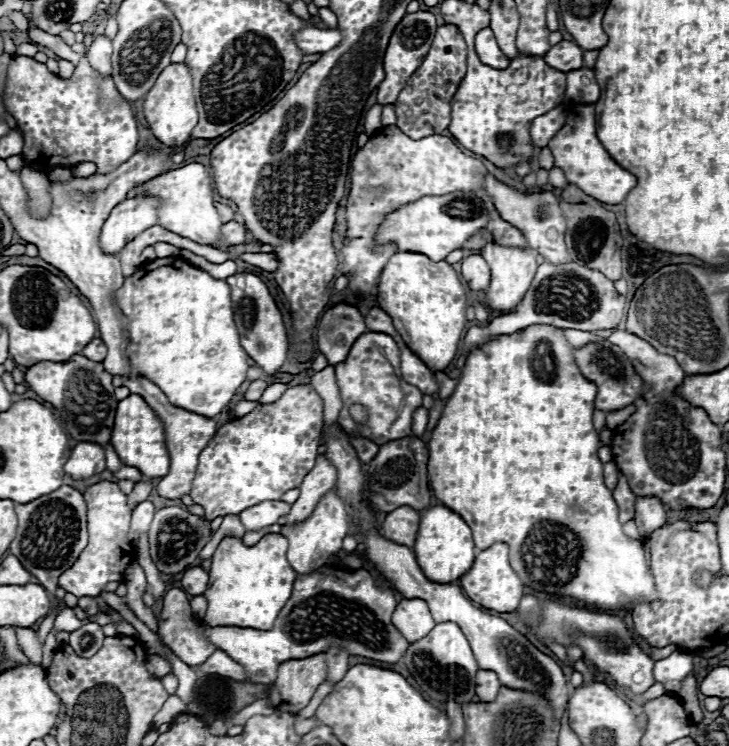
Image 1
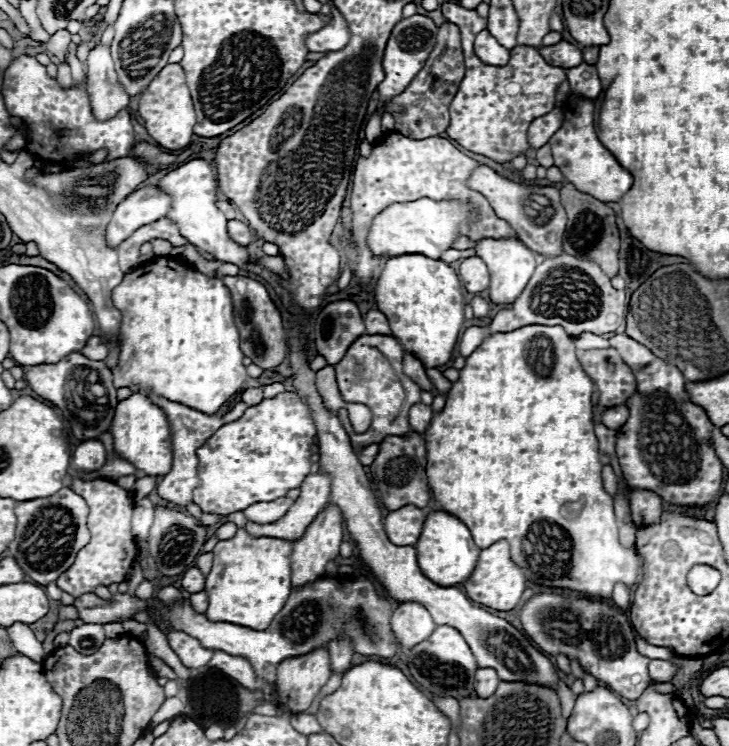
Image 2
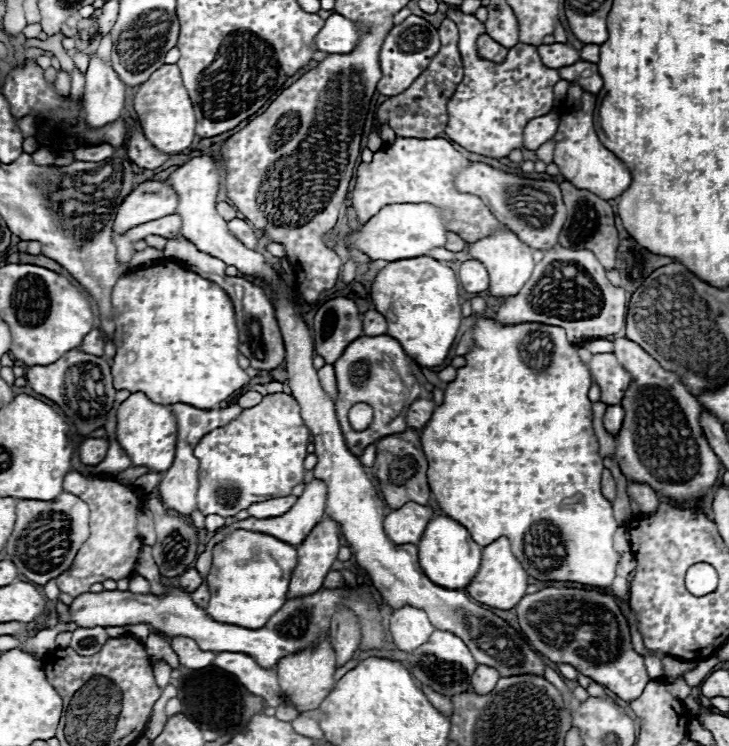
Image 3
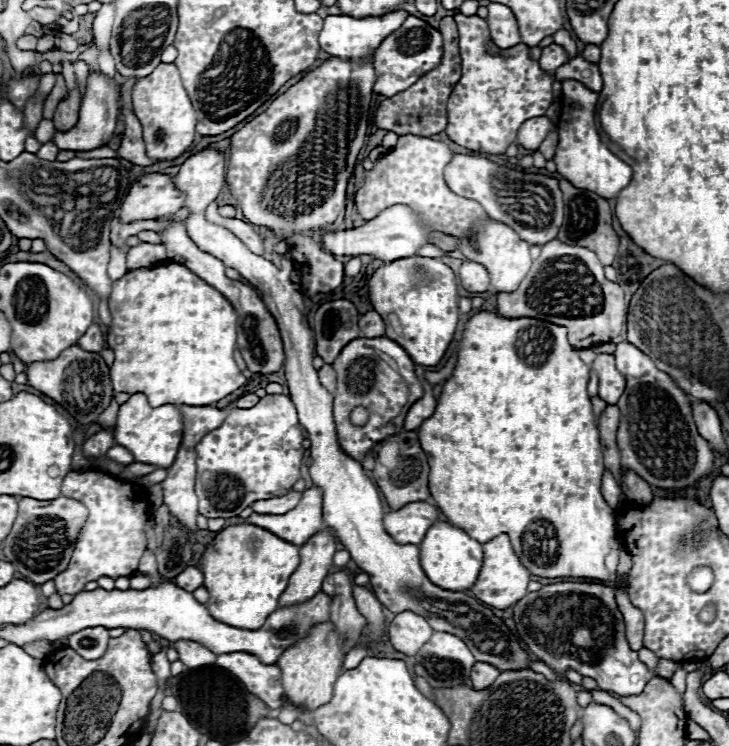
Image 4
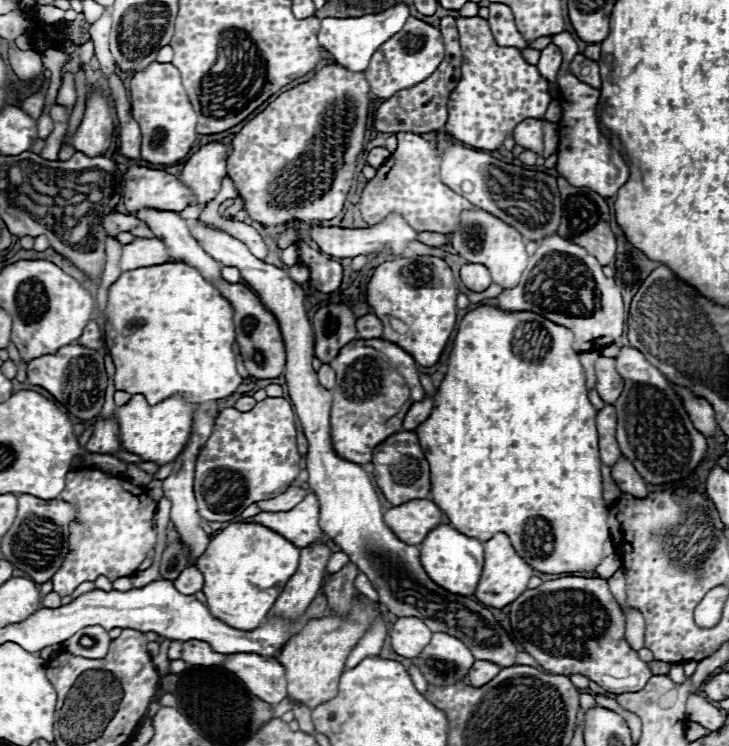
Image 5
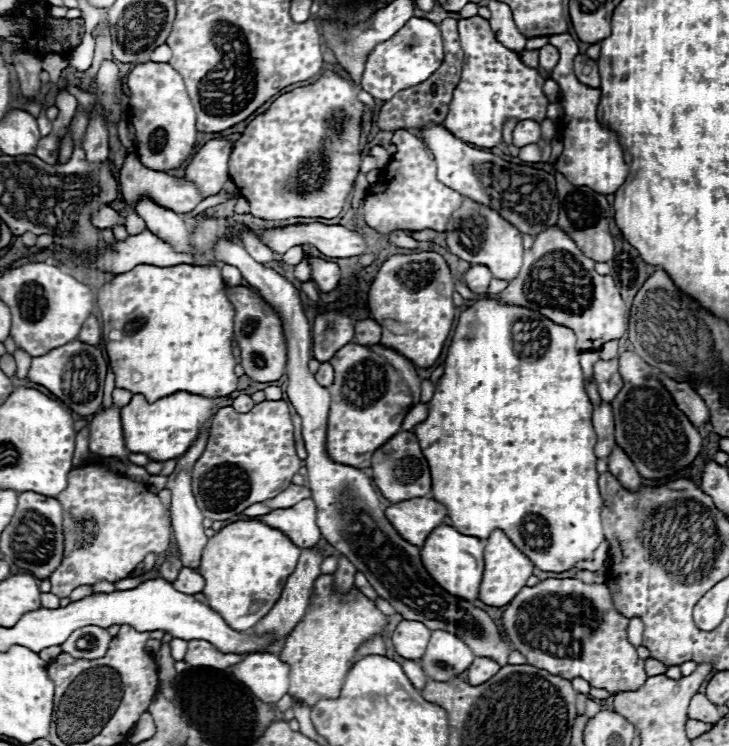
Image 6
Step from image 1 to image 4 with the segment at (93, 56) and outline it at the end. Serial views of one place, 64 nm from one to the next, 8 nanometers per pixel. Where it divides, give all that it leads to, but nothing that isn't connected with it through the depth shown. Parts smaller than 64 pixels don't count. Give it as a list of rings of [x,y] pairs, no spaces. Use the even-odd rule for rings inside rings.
[[[92,72],[88,76],[88,88],[86,88],[86,96],[82,100],[80,106],[80,120],[78,124],[64,132],[64,134],[54,134],[54,142],[60,150],[76,150],[76,152],[86,152],[86,150],[96,150],[106,146],[112,140],[114,128],[116,128],[116,120],[120,114],[120,84],[116,84],[110,76],[106,74],[98,74]]]

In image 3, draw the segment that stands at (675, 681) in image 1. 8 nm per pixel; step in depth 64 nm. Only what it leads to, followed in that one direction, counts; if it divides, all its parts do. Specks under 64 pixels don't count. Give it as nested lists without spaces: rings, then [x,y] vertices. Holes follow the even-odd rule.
[[[644,654],[644,664],[648,668],[648,674],[652,680],[660,678],[662,676],[662,660],[658,656],[652,656],[652,654]]]

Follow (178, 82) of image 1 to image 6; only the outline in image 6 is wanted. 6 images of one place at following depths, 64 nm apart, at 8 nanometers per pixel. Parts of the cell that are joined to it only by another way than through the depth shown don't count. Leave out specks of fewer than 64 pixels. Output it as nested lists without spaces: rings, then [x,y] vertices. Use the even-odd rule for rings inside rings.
[[[162,62],[136,64],[128,74],[130,90],[130,118],[136,130],[136,154],[140,162],[156,172],[180,168],[196,144],[196,112],[188,98],[182,76]]]

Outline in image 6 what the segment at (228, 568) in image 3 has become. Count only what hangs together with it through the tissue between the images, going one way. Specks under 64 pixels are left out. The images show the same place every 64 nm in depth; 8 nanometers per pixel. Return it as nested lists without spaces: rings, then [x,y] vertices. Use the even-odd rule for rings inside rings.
[[[238,520],[228,524],[208,540],[198,568],[206,580],[204,594],[208,606],[234,630],[254,628],[280,598],[282,586],[294,572],[300,552],[302,550],[294,546],[284,532],[260,520]]]

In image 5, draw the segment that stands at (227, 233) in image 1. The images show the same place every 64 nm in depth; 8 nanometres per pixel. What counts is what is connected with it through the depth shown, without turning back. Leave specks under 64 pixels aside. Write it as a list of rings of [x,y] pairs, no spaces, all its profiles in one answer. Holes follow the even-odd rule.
[[[202,216],[202,220],[204,220],[206,224],[210,224],[210,226],[216,226],[216,228],[220,228],[220,230],[228,232],[230,236],[238,238],[240,242],[244,242],[256,258],[260,258],[260,260],[266,258],[268,248],[266,248],[266,244],[264,244],[262,236],[260,236],[252,226],[248,226],[248,224],[244,224],[244,222],[236,222],[236,220],[224,220],[224,218],[220,218],[220,216],[214,216],[214,218]]]

